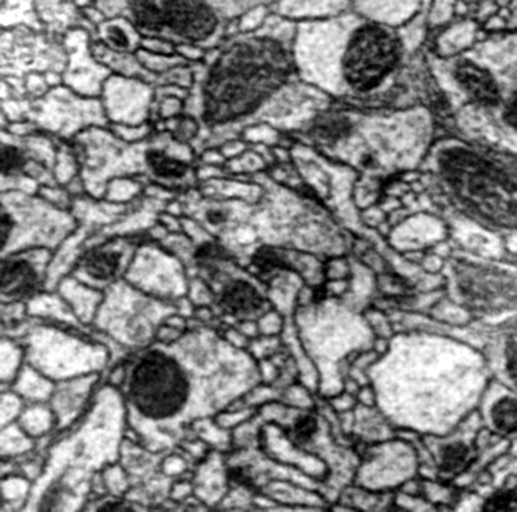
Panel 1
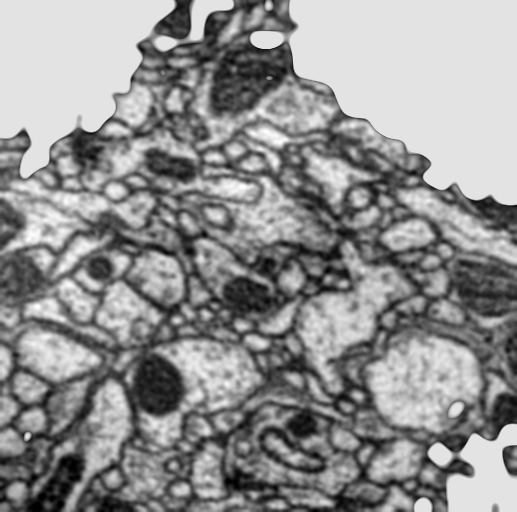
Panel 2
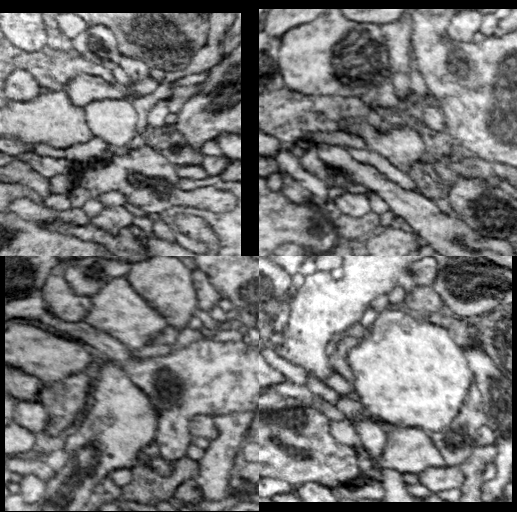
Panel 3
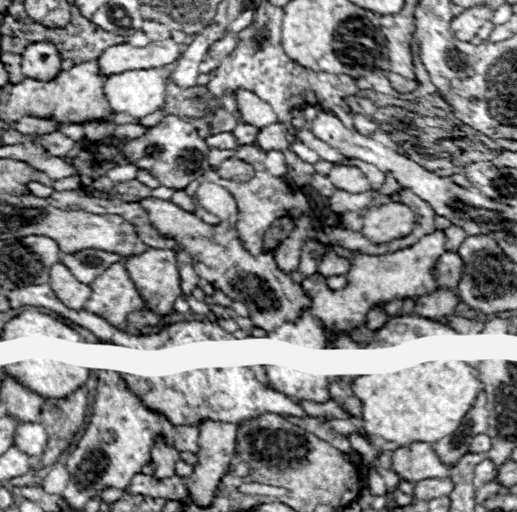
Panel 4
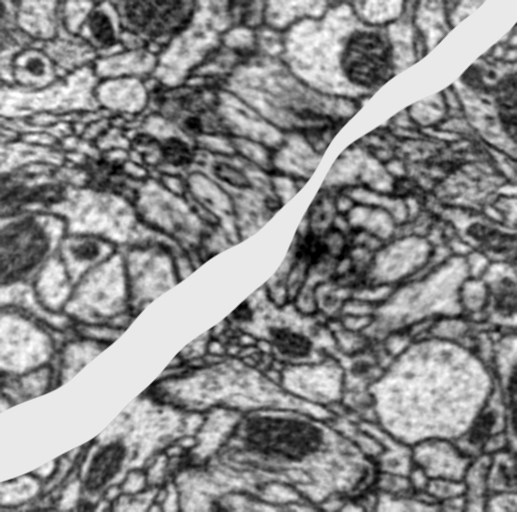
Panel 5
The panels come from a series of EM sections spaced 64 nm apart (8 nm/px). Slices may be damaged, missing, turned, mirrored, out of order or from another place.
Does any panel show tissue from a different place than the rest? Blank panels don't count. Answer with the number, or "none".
none

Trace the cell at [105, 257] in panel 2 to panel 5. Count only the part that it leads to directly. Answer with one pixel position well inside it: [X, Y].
[82, 254]

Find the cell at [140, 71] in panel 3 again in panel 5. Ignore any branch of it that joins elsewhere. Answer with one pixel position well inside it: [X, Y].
[131, 42]

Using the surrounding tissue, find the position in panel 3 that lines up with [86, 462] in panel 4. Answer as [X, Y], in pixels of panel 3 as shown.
[89, 441]

